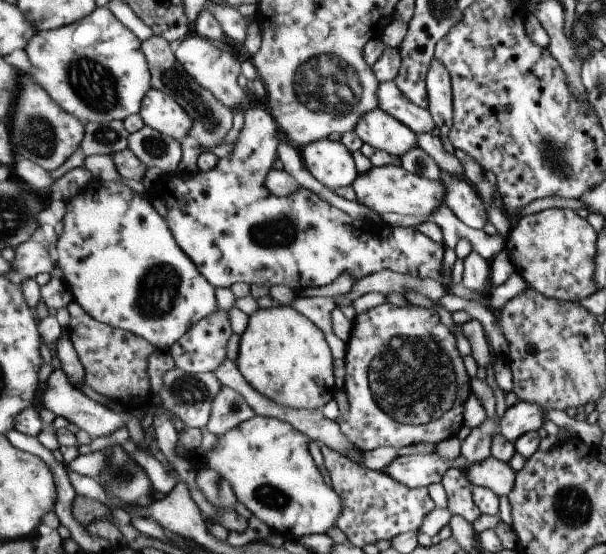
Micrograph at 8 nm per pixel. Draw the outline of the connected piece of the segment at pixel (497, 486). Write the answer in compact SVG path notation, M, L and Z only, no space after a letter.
M495 456L467 466L467 477L474 486L481 486L491 489L499 497L508 496L516 483L517 472L511 469L509 463L497 459Z

